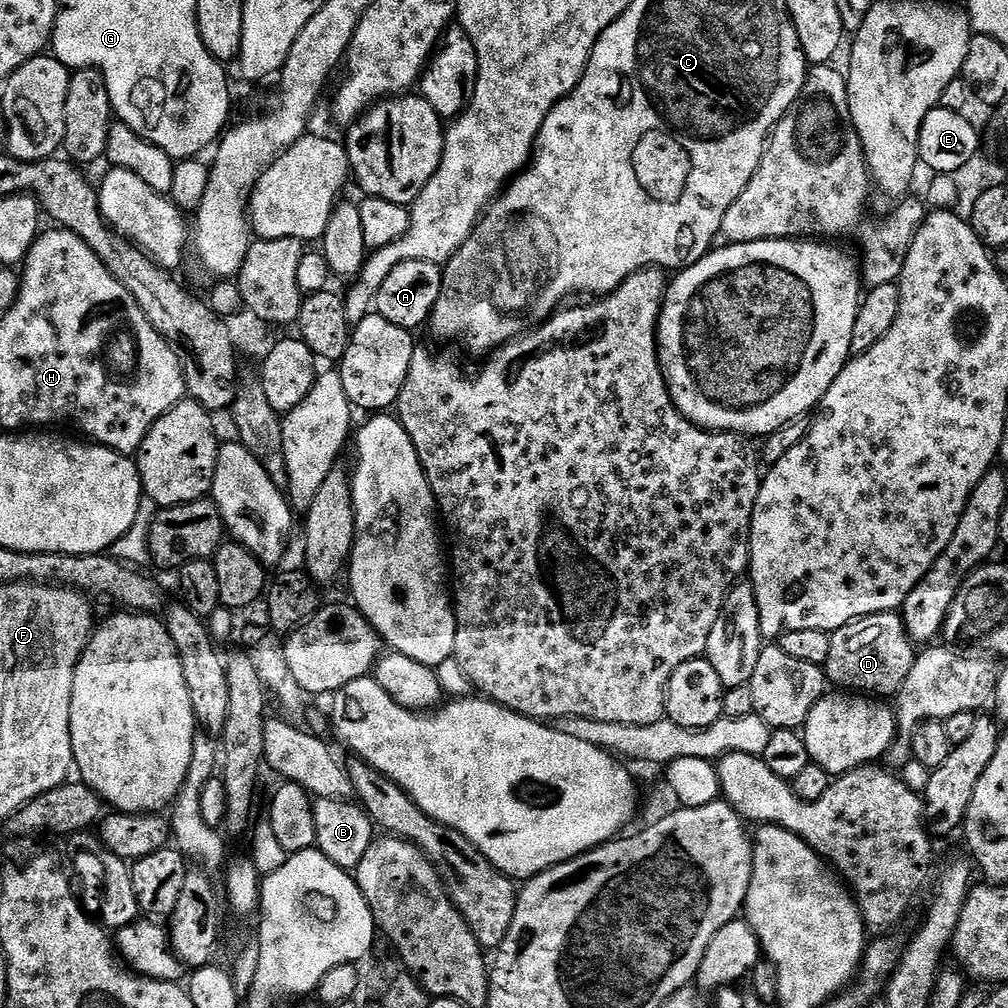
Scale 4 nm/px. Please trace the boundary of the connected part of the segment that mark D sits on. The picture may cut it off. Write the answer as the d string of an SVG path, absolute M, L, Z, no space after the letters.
M884 612L882 615L870 615L860 622L861 628L864 628L852 635L843 631L833 633L830 644L830 658L824 665L825 677L832 685L836 684L837 689L863 694L874 698L886 698L882 696L895 697L904 684L906 678L913 669L913 662L916 657L916 648L914 642L909 638L905 630L903 617L899 613Z

